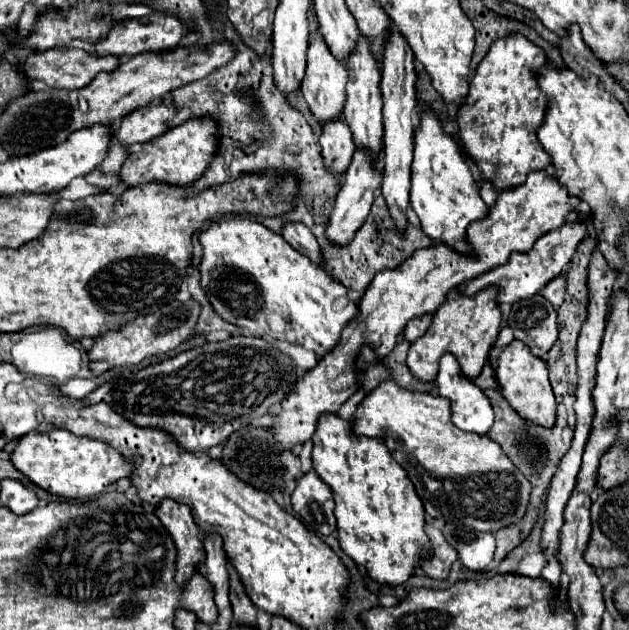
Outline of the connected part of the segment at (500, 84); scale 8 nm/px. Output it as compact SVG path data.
M517 32L495 40L475 70L465 106L457 112L465 150L477 162L483 178L495 188L519 186L529 172L545 170L551 164L551 156L537 140L537 130L549 106L549 96L539 88L539 70L543 66L549 66L547 54L523 34Z

